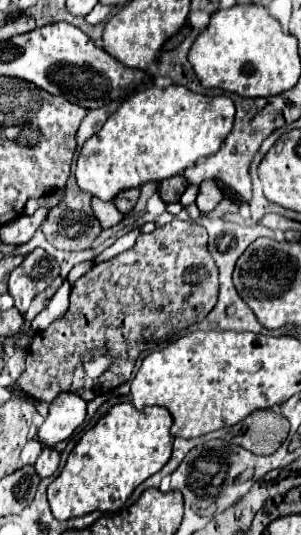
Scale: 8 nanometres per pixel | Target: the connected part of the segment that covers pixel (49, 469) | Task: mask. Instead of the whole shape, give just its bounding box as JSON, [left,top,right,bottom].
[34,448,60,478]

